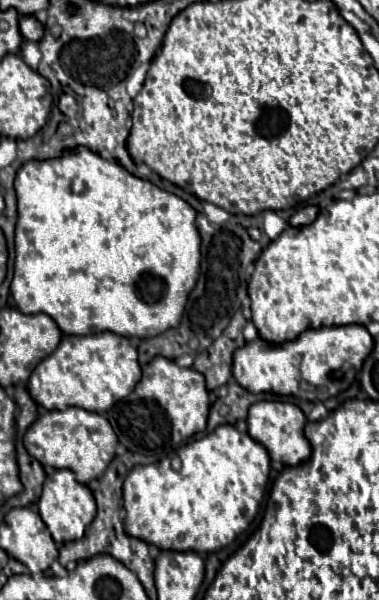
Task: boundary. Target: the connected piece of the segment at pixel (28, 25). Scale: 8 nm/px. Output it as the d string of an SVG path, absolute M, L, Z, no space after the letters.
M21 17L19 19L19 31L25 41L39 41L43 37L43 25L35 17Z

